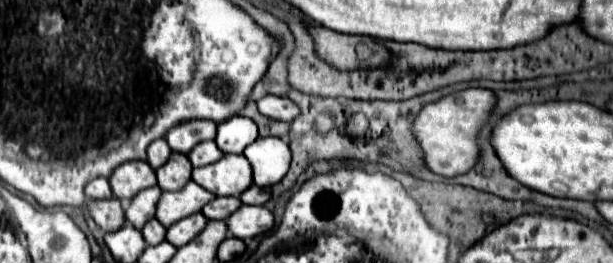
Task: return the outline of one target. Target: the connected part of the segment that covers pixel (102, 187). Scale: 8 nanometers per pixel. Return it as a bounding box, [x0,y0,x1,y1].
[85,177,113,199]

